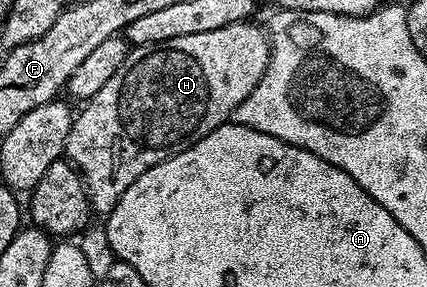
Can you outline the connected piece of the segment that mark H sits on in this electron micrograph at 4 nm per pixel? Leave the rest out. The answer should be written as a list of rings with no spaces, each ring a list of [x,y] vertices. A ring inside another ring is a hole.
[[[251,21],[229,23],[218,31],[204,31],[201,35],[181,35],[181,39],[165,39],[165,43],[136,45],[117,67],[113,79],[97,91],[97,95],[86,98],[83,110],[74,114],[71,130],[67,136],[66,160],[79,170],[83,186],[87,188],[87,198],[96,214],[106,215],[117,207],[121,195],[149,167],[169,159],[174,153],[188,149],[200,141],[218,125],[226,125],[232,120],[235,109],[261,83],[265,67],[271,58],[271,42]]]

